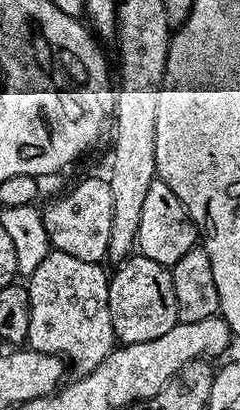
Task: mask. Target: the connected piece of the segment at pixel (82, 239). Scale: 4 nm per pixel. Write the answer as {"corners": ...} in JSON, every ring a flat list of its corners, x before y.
{"corners":[[102,176,86,177,83,181,76,182,63,197,56,198,50,206,42,209,42,219,53,248,68,255,76,255,76,259,105,262,108,257,108,239,112,239,112,187,109,180]]}

